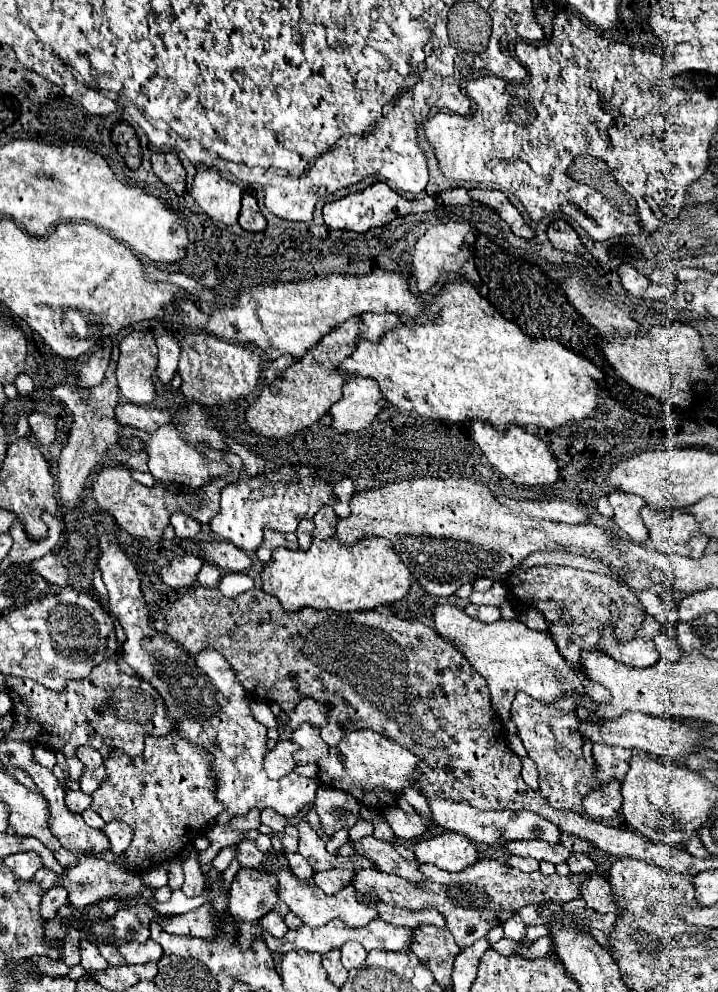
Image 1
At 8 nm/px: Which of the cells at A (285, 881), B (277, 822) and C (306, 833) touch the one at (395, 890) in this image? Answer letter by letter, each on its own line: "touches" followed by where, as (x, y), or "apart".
A: touches (365, 893)
B: apart
C: touches (363, 868)

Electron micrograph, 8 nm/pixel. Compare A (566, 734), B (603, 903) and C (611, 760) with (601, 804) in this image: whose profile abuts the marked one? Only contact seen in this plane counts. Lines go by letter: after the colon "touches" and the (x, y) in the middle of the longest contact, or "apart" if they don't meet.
A: touches (582, 802)
B: apart
C: touches (607, 785)

